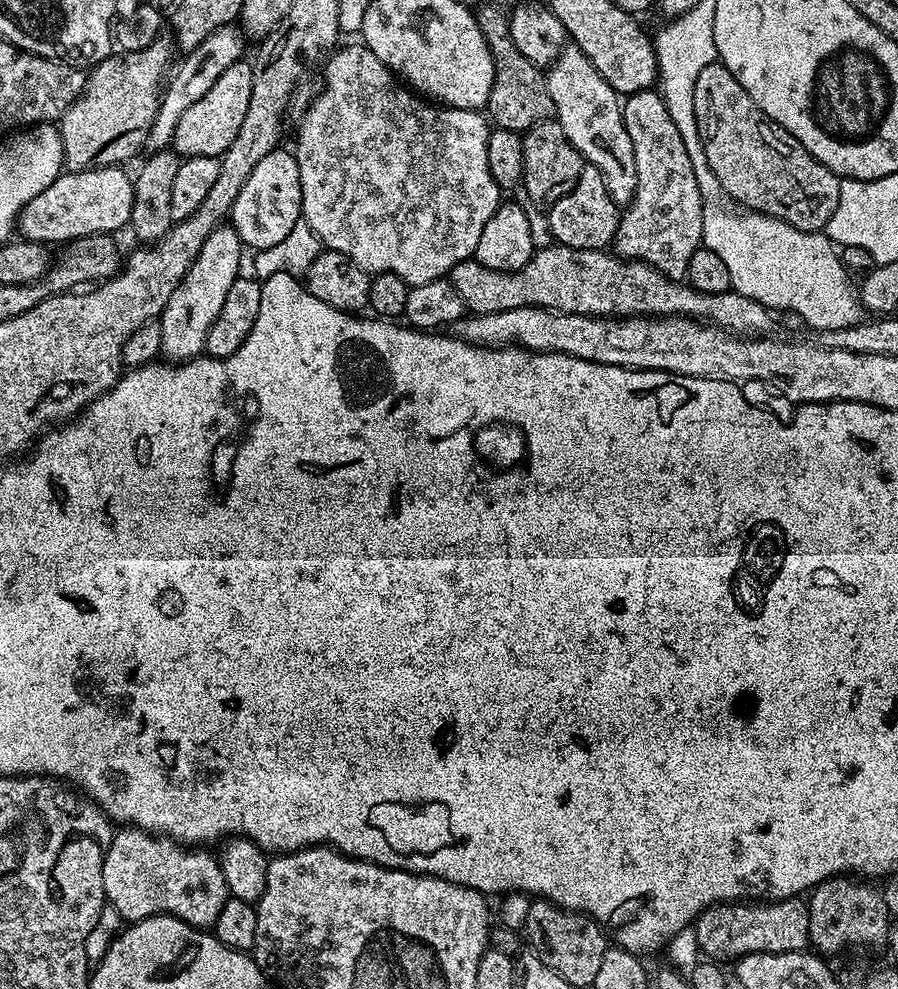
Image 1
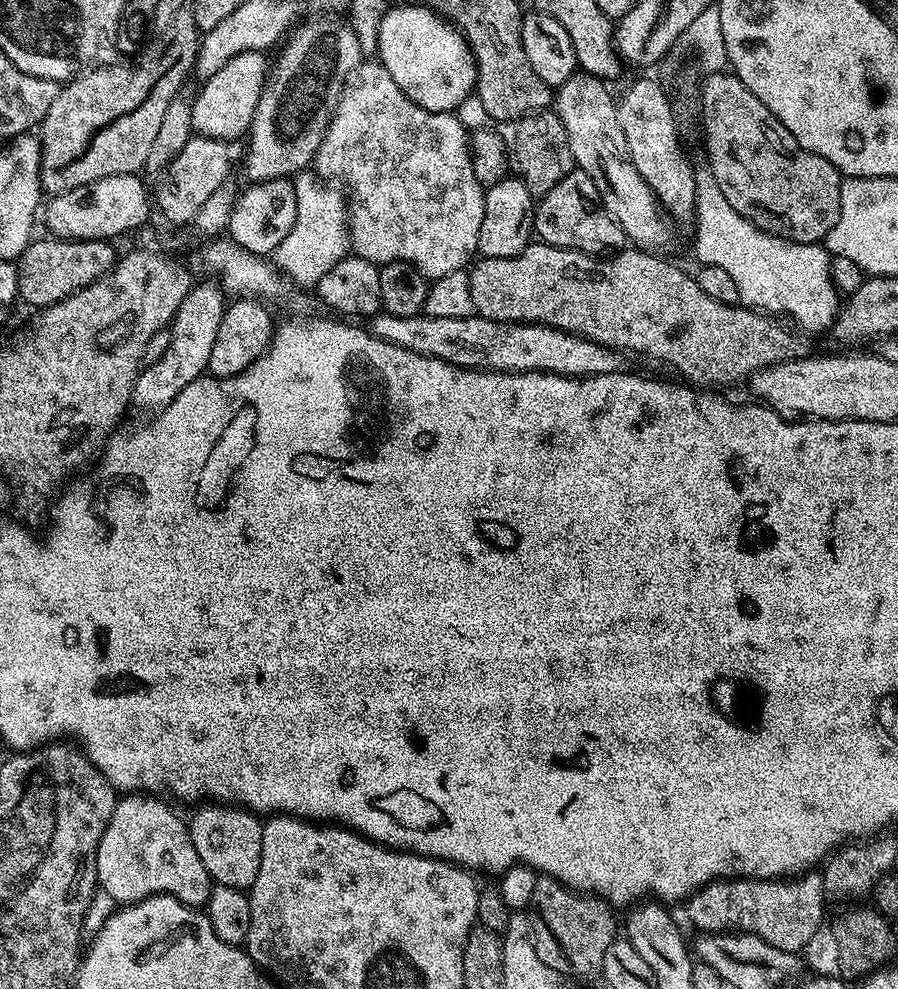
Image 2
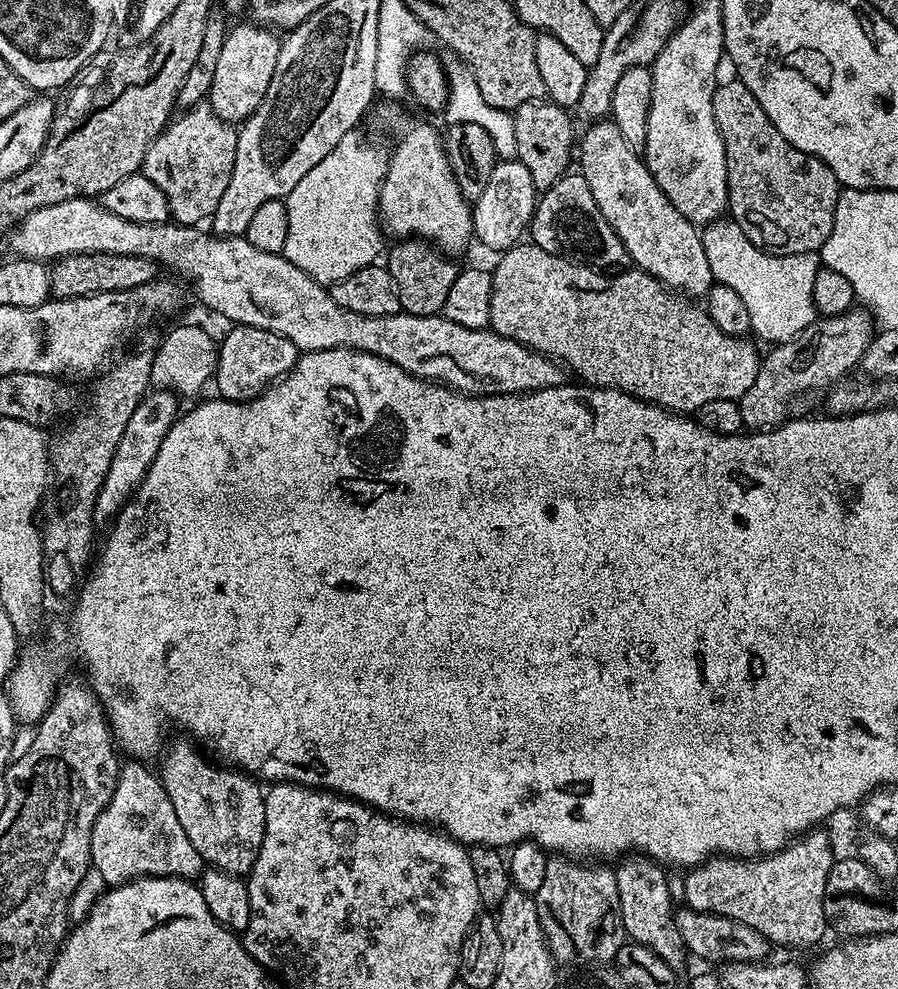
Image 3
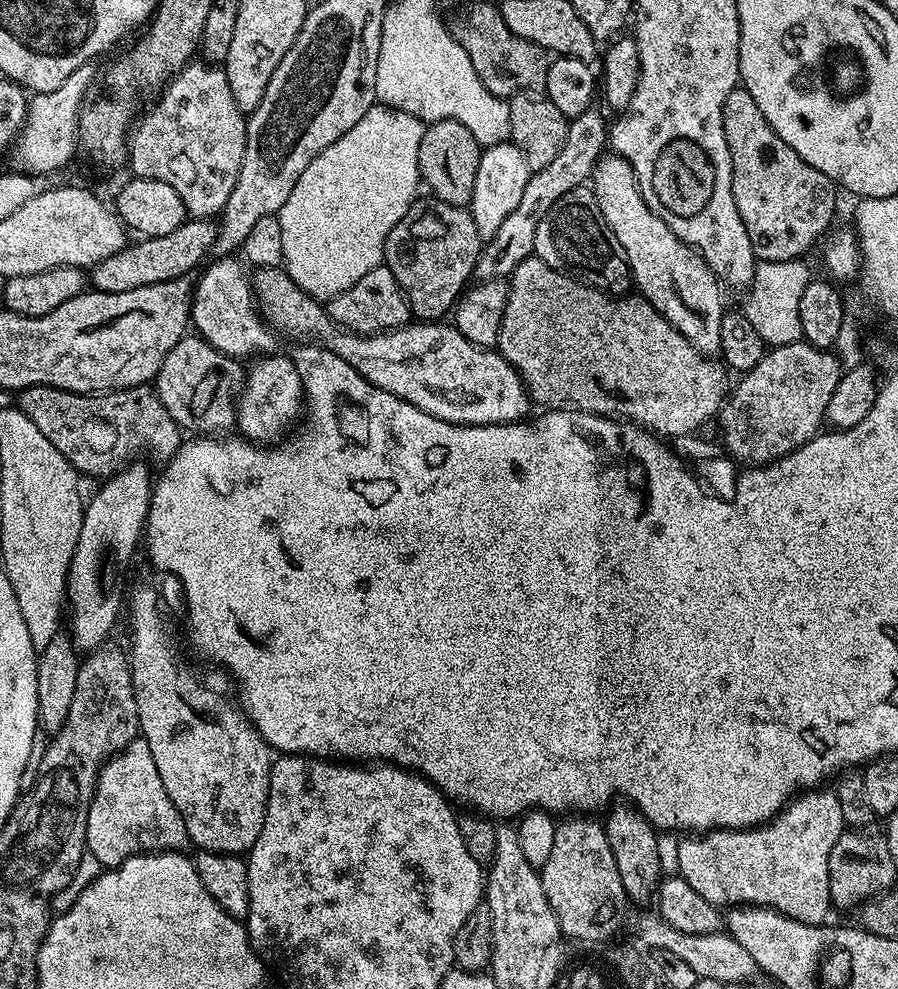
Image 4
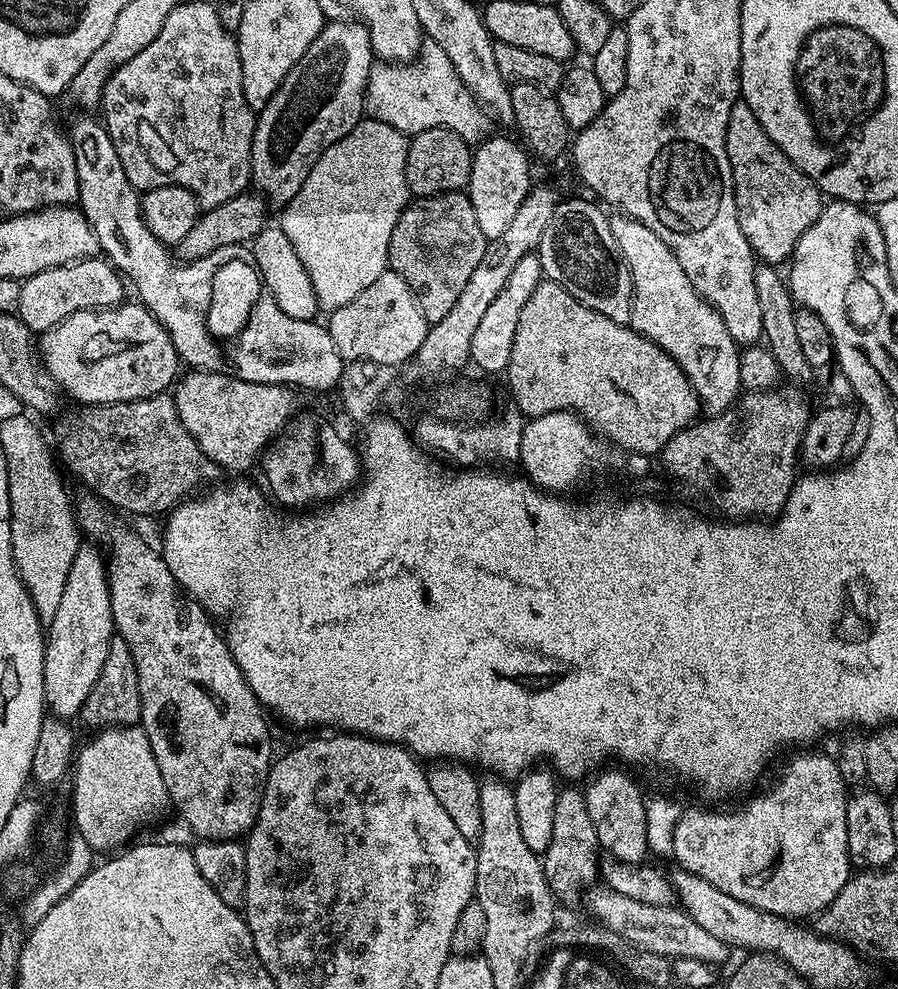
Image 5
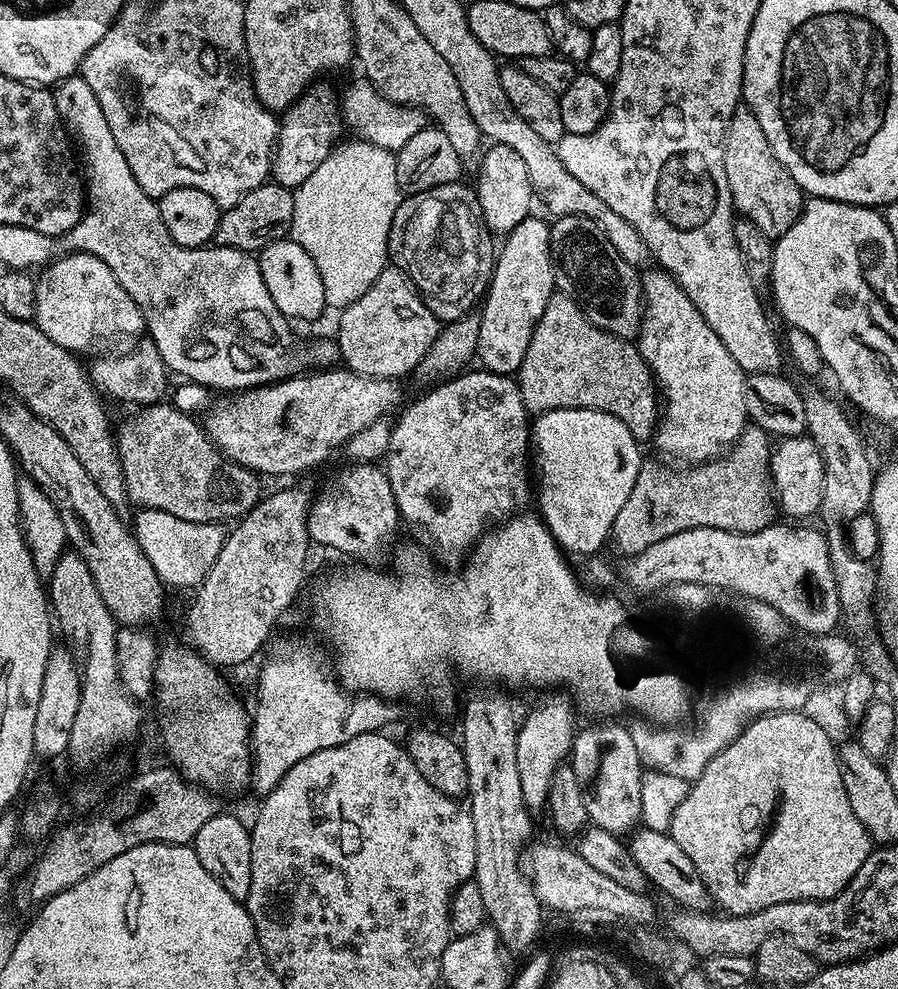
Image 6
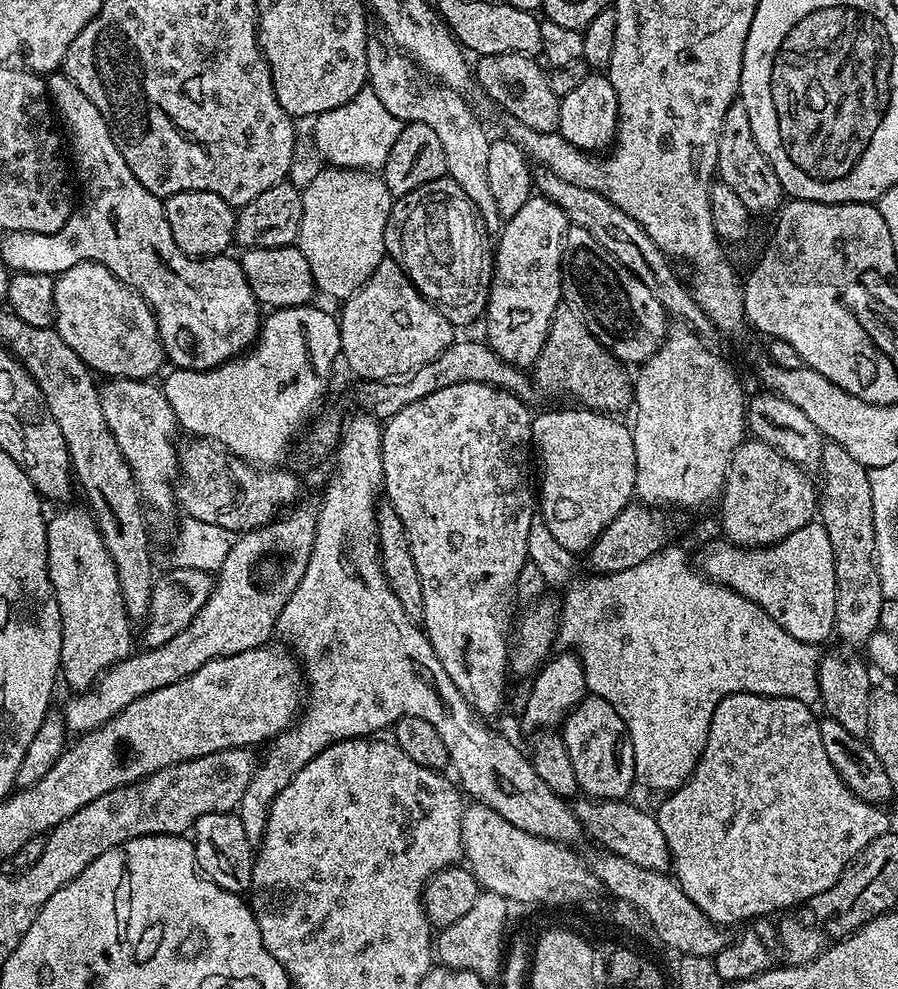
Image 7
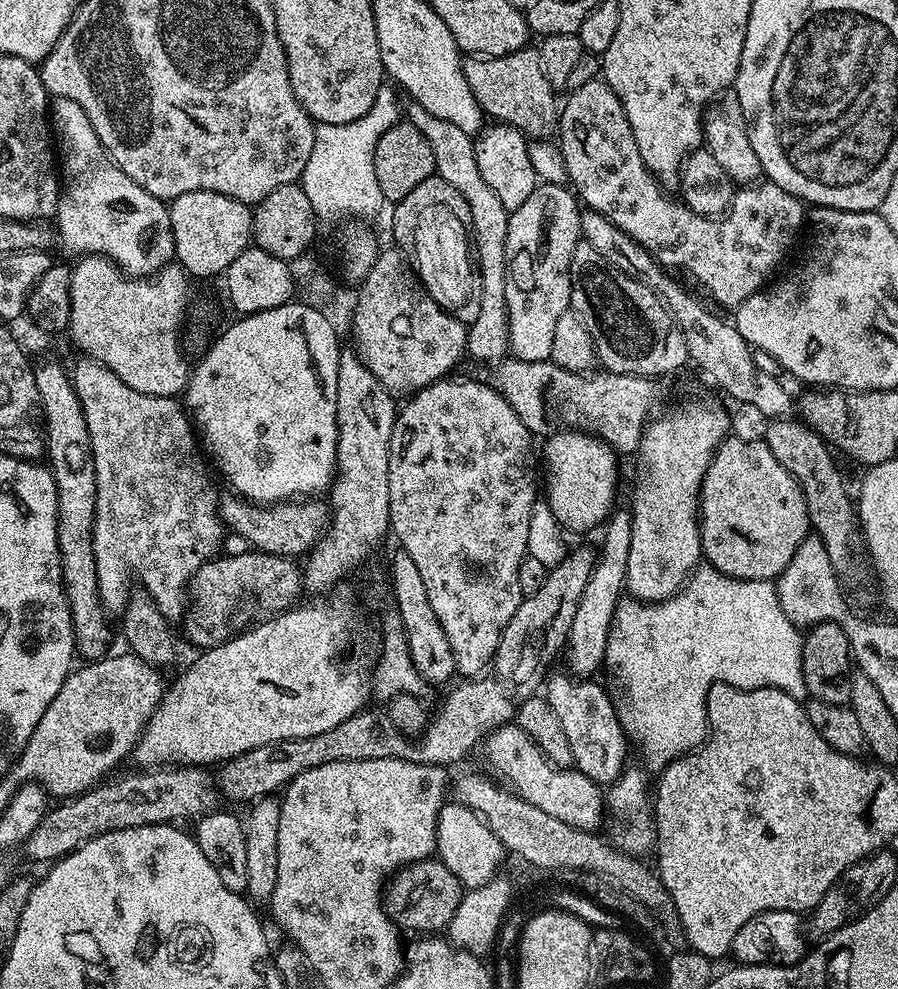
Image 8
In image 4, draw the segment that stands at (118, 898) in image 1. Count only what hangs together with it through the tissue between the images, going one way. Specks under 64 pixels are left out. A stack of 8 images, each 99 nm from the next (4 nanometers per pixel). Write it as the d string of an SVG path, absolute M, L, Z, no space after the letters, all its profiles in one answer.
M143 738L132 740L123 750L104 763L96 778L96 793L90 802L86 822L87 855L96 858L105 869L118 868L122 862L137 855L136 844L141 844L144 847L141 849L144 850L180 850L183 849L183 844L188 843L186 826L174 802L170 802L170 794L166 794L166 786L162 786L162 777L158 774L158 766L154 766L150 746Z

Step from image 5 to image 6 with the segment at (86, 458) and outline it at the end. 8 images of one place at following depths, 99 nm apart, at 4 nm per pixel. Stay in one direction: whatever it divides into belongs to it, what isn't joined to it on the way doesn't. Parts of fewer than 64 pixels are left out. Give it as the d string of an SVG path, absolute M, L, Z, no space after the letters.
M159 402L141 407L136 410L133 416L128 416L121 422L120 428L115 429L114 437L116 440L116 451L120 454L120 462L122 470L124 471L124 481L126 482L126 494L128 500L134 504L137 509L153 508L154 510L164 510L169 514L174 514L177 518L185 519L186 522L192 523L217 523L217 522L231 522L239 521L241 516L244 516L250 511L254 505L262 498L262 491L260 492L261 477L253 472L250 468L243 468L241 464L235 464L229 456L224 456L217 450L216 444L211 440L204 431L201 421L193 418L189 413L183 412L181 408L176 407L171 402Z

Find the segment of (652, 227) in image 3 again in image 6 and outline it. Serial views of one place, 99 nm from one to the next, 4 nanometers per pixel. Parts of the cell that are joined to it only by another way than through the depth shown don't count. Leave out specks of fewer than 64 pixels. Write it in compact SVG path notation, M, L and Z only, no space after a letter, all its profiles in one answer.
M663 270L655 271L643 273L640 282L640 290L644 294L644 321L640 323L638 337L642 358L648 363L662 393L662 415L654 433L654 445L665 461L679 462L684 466L702 464L706 460L723 457L749 423L744 385L746 374L738 362L730 358L730 350L722 346L722 338L710 330L706 318L698 314L694 302L690 302L676 279Z

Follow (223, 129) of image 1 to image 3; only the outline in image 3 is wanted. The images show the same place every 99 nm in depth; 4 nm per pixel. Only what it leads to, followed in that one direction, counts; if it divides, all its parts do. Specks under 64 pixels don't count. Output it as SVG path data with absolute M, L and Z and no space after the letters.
M255 22L233 23L222 42L222 54L214 70L214 82L208 91L207 103L218 118L229 122L245 122L266 98L274 68L278 63L281 37L273 29Z

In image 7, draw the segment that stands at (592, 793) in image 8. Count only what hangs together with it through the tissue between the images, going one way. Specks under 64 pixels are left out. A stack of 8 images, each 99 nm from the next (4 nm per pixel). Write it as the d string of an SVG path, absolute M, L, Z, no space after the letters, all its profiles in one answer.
M580 798L575 801L574 811L580 819L581 829L588 832L601 845L601 849L618 854L622 858L630 858L637 866L646 866L646 870L668 872L672 868L672 855L666 842L666 834L662 834L662 826L658 826L655 815L651 811L643 812L636 804L628 804L623 800L597 800Z

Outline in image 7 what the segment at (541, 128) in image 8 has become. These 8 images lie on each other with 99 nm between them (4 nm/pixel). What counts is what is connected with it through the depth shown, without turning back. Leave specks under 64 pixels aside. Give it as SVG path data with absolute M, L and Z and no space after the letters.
M490 54L474 64L474 80L511 119L530 126L530 130L555 132L560 127L560 97L550 90L549 73L543 72L531 56L522 54Z

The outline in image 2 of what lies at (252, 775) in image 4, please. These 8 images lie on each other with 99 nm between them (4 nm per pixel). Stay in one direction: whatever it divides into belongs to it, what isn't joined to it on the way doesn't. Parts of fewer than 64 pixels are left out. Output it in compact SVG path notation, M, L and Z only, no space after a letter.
M208 802L187 821L188 833L202 858L202 866L216 884L230 886L240 891L251 889L258 869L262 866L262 830L264 825L257 813L243 807Z

